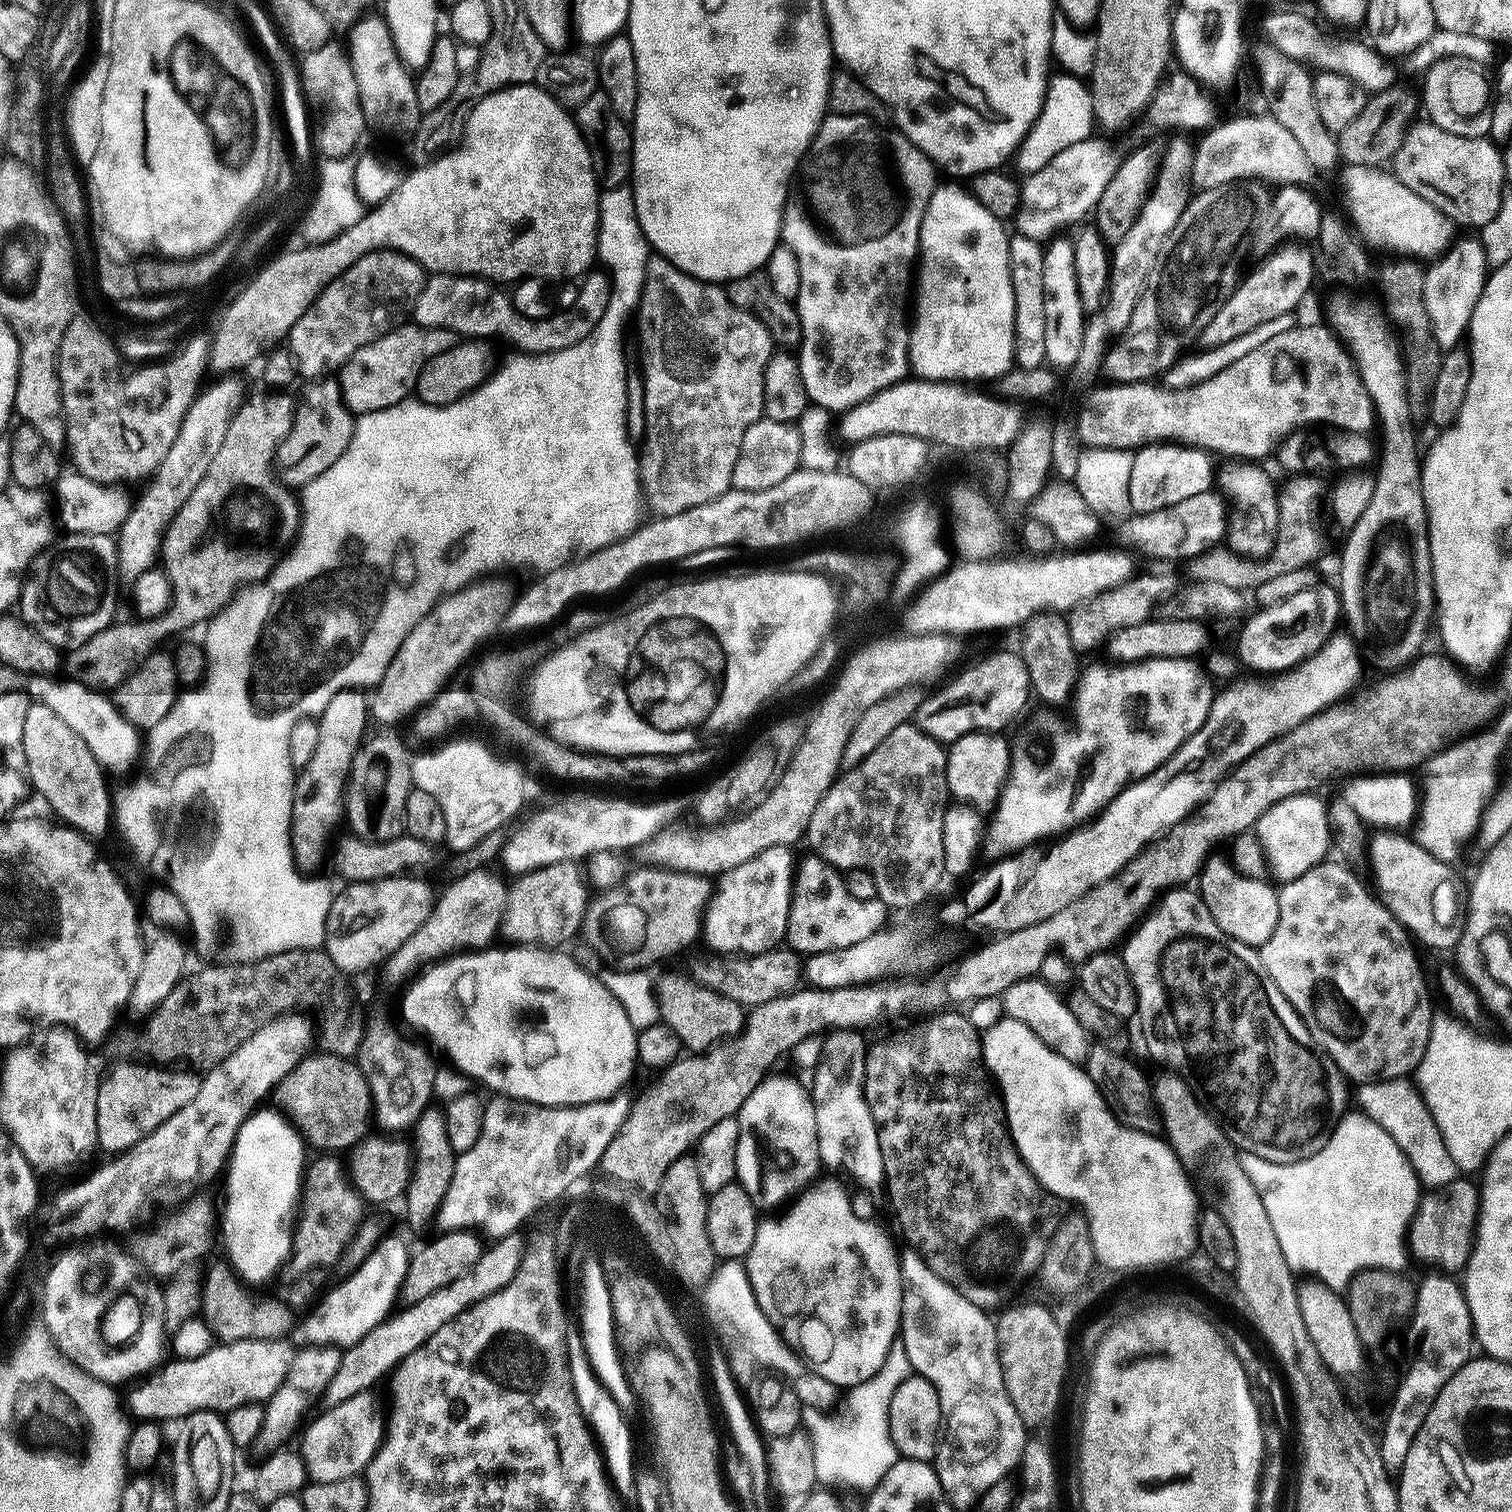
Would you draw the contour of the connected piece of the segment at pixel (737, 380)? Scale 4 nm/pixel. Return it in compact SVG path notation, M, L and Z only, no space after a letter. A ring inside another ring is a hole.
M659 254L648 257L644 289L640 292L638 307L634 313L636 332L640 335L640 372L644 375L644 449L638 452L638 475L640 477L639 491L642 500L653 508L657 517L682 514L682 510L690 510L694 506L702 506L723 492L732 488L734 462L740 457L742 438L749 426L764 416L764 371L766 362L774 351L774 341L766 326L758 322L746 310L738 310L734 302L730 302L727 291L719 283L699 280L686 274L676 264Z

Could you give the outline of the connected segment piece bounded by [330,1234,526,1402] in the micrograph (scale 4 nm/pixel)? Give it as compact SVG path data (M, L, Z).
M513 1234L502 1236L495 1241L493 1248L485 1247L481 1251L478 1262L462 1278L456 1278L450 1286L430 1294L430 1298L424 1298L422 1302L405 1307L400 1316L393 1315L383 1320L366 1338L362 1338L352 1348L343 1353L340 1369L337 1370L332 1379L330 1396L333 1401L349 1400L365 1390L372 1387L380 1379L387 1377L395 1369L397 1364L402 1363L408 1355L416 1350L430 1337L435 1334L446 1322L450 1322L458 1314L469 1308L471 1304L497 1292L514 1278L518 1268L518 1262L524 1253L526 1240L523 1235Z

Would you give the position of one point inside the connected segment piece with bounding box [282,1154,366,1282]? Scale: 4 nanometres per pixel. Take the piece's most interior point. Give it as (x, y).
(330, 1209)

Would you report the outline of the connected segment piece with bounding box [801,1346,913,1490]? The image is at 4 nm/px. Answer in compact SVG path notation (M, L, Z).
M893 1346L886 1362L866 1382L856 1385L849 1393L852 1407L852 1424L843 1428L836 1422L829 1422L820 1410L811 1404L801 1407L801 1425L810 1426L815 1434L809 1437L814 1452L815 1476L819 1483L848 1484L856 1488L871 1490L900 1459L894 1442L888 1436L888 1411L894 1390L902 1386L913 1375L912 1363L903 1346Z

